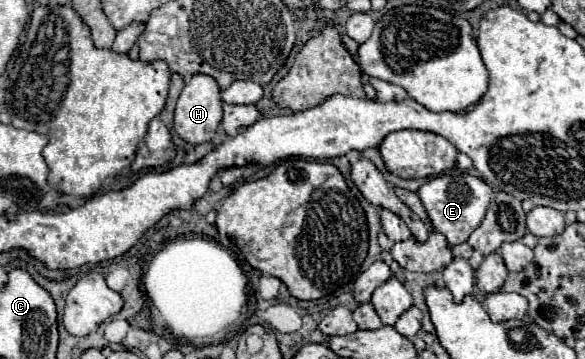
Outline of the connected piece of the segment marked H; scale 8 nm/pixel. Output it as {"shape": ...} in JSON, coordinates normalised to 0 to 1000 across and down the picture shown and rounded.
{"shape":[[[330,206],[316,228],[316,245],[309,251],[309,267],[299,295],[299,368],[323,401],[347,401],[347,396],[364,390],[381,323],[378,295],[381,295],[378,245],[371,223],[354,206]]]}

